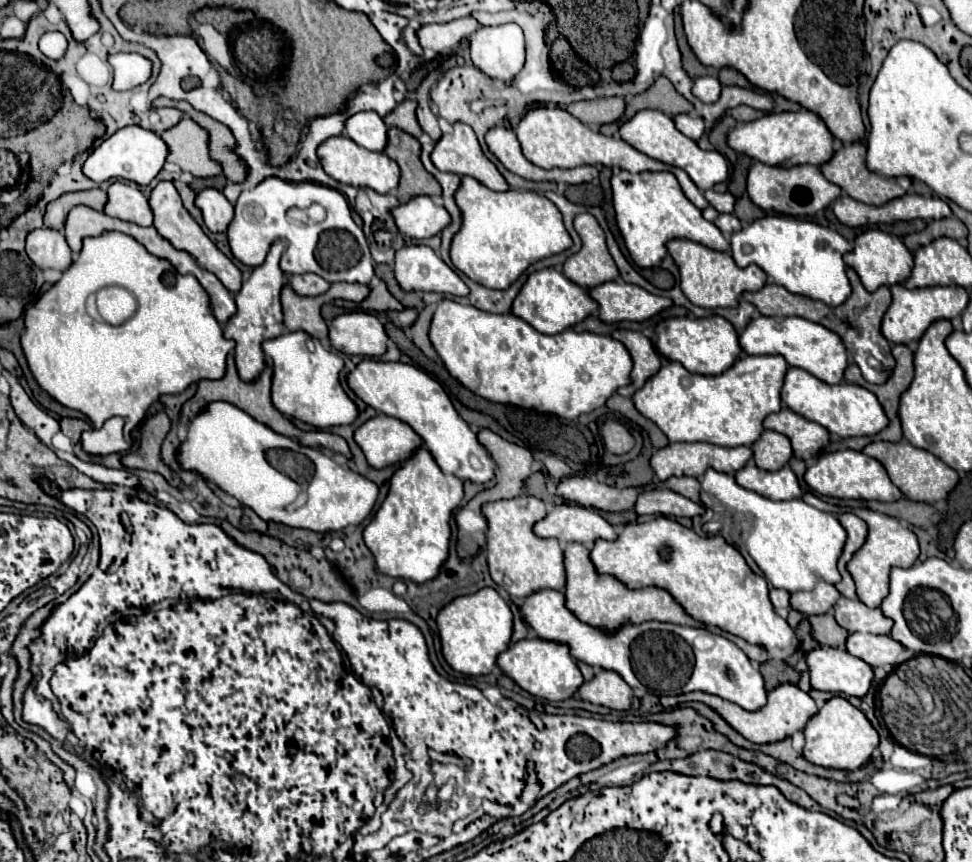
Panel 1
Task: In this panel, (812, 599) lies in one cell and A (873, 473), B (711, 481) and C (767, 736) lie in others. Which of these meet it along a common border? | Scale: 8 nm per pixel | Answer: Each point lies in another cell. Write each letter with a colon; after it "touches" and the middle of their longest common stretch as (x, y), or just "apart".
A: apart
B: touches (814, 586)
C: apart

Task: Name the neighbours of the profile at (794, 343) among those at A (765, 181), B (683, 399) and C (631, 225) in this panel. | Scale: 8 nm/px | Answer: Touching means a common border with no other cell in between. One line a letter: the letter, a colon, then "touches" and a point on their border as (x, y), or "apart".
A: apart
B: touches (769, 354)
C: apart

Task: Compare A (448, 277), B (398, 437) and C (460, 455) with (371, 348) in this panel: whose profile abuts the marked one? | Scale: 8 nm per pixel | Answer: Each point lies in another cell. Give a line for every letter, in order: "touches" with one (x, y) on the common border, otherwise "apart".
A: apart
B: apart
C: touches (372, 358)

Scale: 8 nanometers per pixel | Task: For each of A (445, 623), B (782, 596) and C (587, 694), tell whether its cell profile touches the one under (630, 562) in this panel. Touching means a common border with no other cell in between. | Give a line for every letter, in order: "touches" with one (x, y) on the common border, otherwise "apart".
A: apart
B: touches (773, 606)
C: apart

